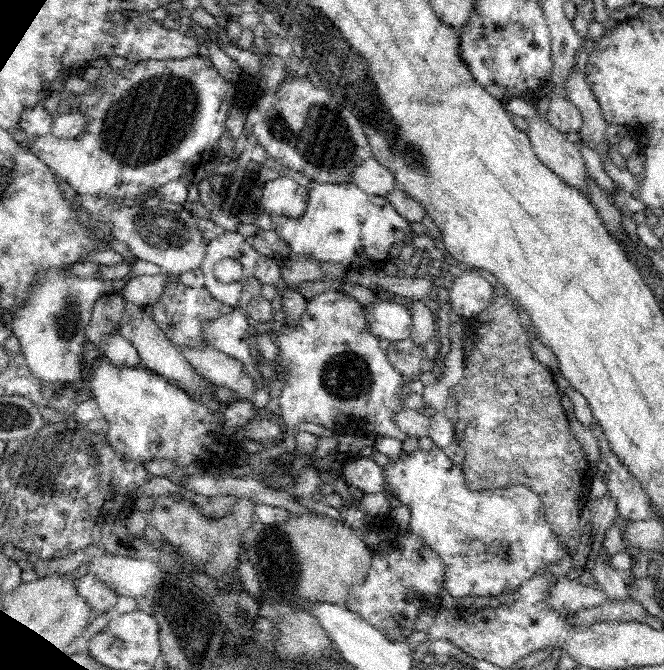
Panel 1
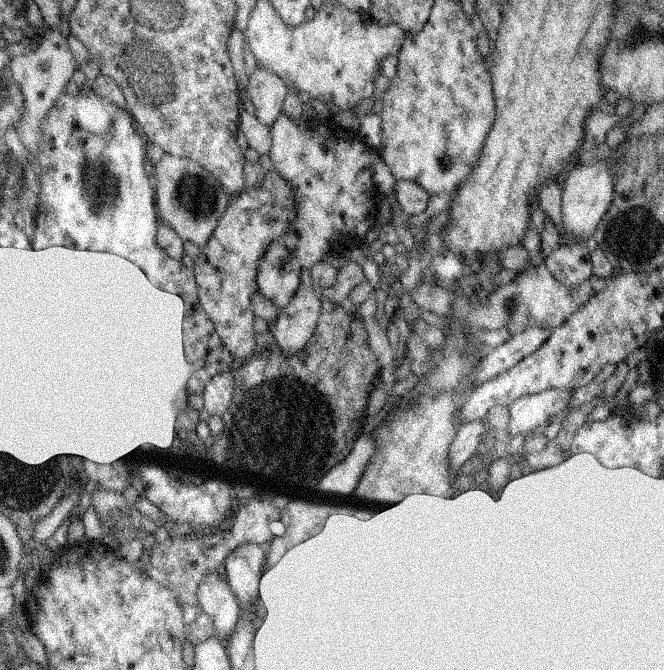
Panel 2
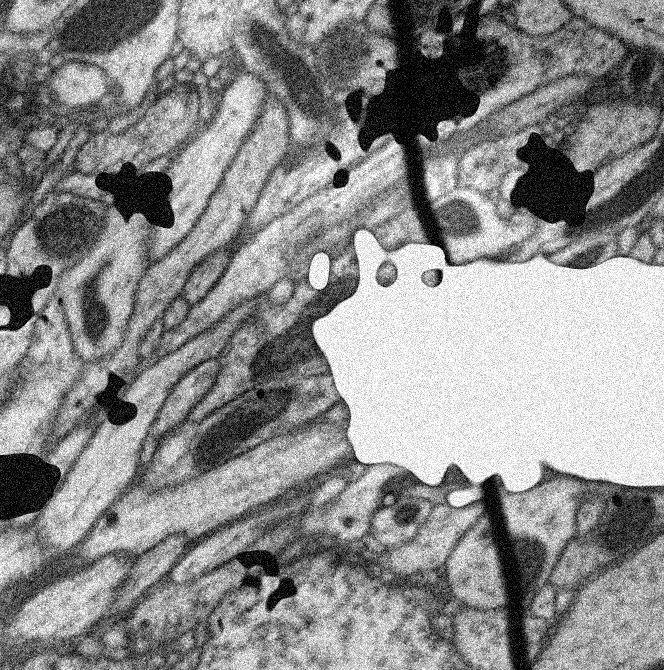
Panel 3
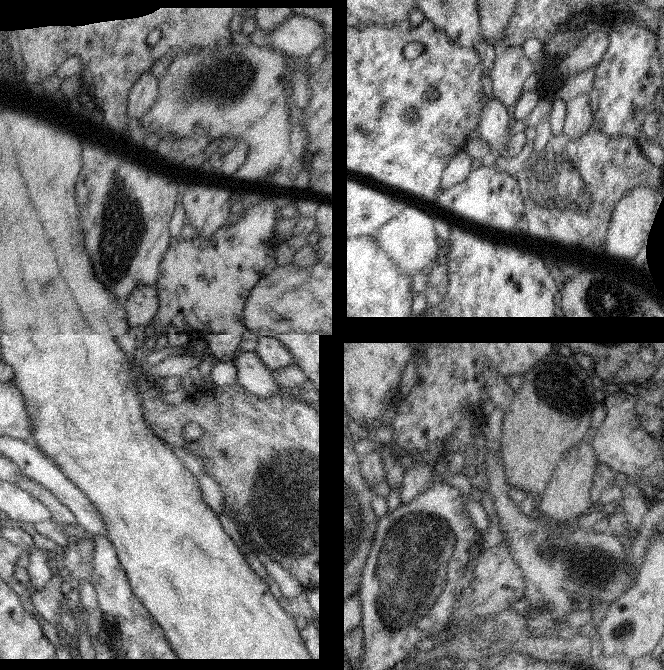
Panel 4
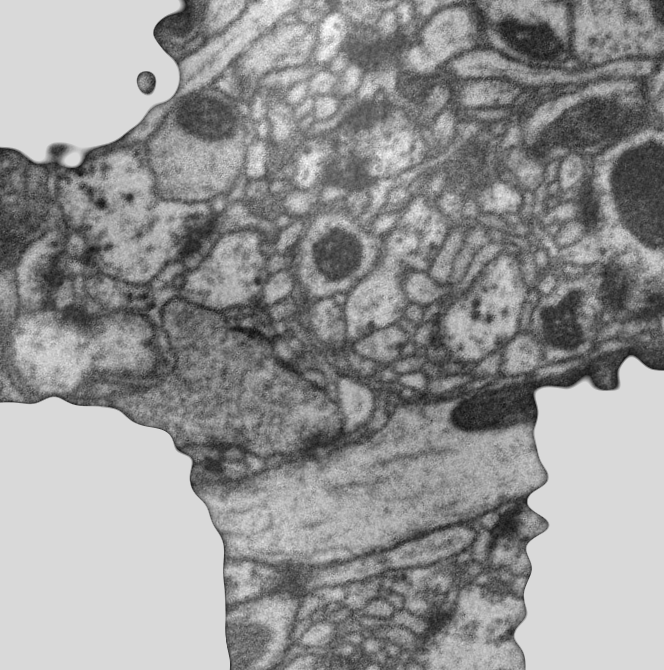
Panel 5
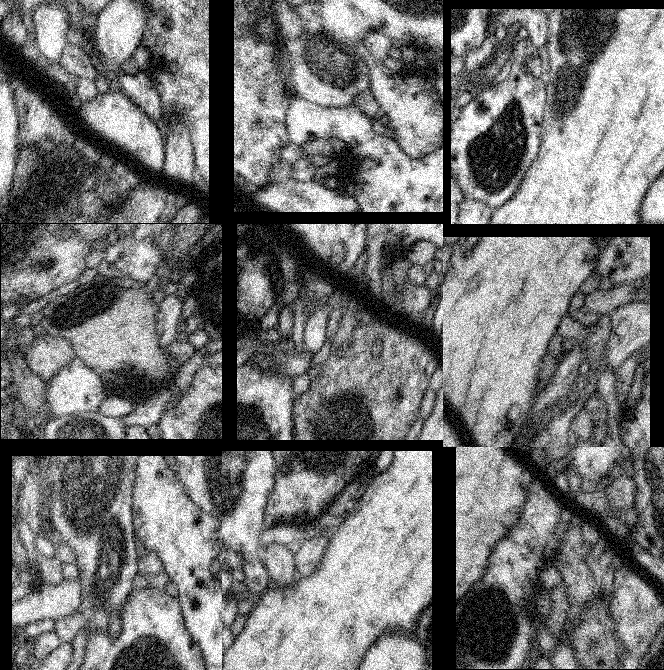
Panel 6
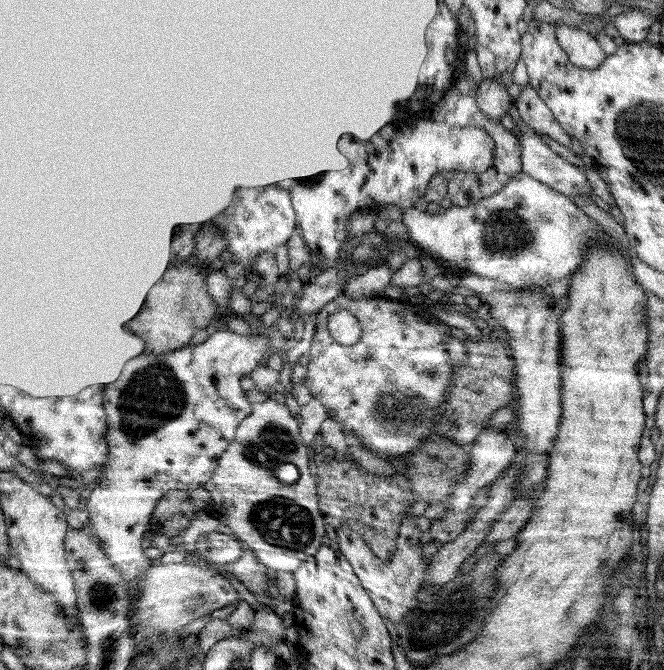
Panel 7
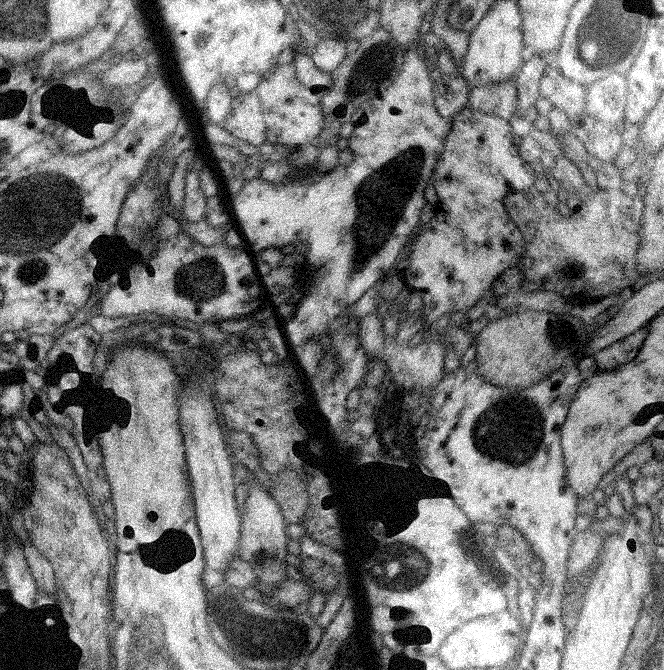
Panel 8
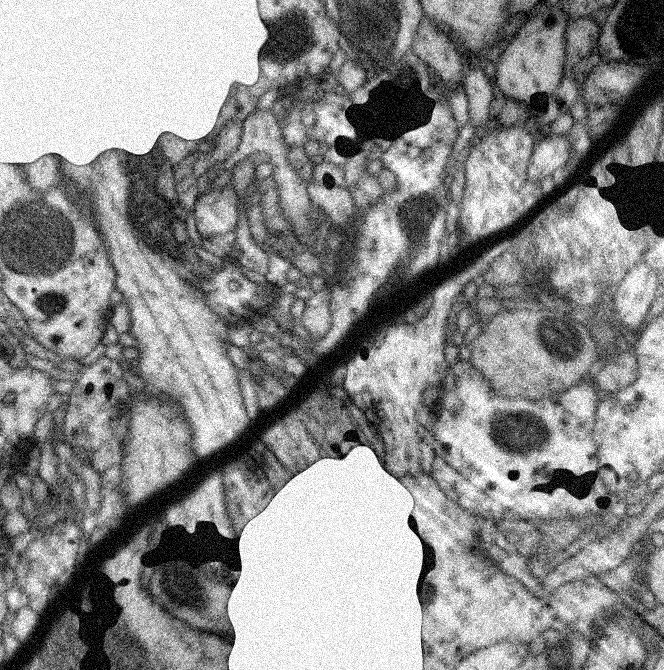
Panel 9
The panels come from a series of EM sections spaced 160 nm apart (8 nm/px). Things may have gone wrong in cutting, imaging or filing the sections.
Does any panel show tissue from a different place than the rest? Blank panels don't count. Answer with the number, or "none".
3

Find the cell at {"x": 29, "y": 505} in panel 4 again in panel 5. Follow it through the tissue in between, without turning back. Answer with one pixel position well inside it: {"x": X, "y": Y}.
{"x": 491, "y": 666}

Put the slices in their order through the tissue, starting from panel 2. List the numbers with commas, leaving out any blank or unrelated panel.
2, 4, 6, 1, 5, 9, 8, 7

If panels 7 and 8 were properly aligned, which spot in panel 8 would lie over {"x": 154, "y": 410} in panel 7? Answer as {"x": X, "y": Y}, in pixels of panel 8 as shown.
{"x": 502, "y": 437}

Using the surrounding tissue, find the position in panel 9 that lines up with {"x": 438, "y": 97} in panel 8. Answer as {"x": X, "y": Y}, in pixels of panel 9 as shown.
{"x": 468, "y": 102}

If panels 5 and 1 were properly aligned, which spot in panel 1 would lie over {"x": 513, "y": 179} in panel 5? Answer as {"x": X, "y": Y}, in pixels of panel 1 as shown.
{"x": 203, "y": 246}

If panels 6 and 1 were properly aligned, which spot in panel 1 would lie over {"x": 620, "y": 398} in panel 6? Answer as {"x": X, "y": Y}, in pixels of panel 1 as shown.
{"x": 623, "y": 113}

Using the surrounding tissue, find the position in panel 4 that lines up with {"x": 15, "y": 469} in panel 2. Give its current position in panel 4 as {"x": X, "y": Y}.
{"x": 604, "y": 563}

